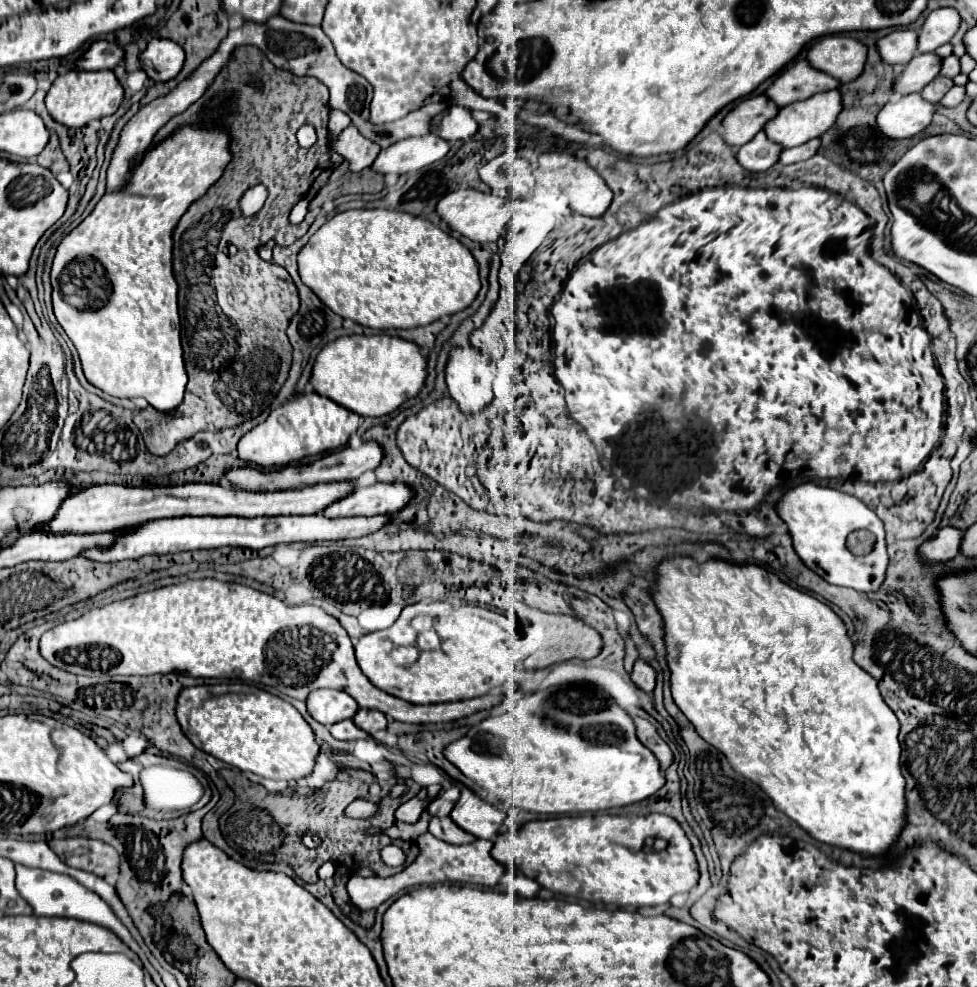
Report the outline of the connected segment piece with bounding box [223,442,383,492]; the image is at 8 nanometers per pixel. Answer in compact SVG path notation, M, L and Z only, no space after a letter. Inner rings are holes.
M363 442L359 448L343 448L337 452L331 452L311 464L291 464L281 470L271 470L271 472L261 472L257 468L229 468L223 472L223 480L227 480L231 486L239 490L249 490L249 492L277 492L277 490L297 490L303 486L315 486L321 482L343 482L343 480L353 480L361 476L363 472L375 470L377 464L381 462L381 448L377 442Z

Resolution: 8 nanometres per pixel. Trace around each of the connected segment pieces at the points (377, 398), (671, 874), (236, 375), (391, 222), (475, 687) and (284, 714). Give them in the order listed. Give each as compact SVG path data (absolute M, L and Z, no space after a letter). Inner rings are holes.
M353 334L353 336L341 336L333 342L329 342L317 356L311 384L317 394L325 394L333 402L345 406L347 410L353 410L359 416L385 416L399 408L403 402L415 398L427 380L427 358L421 354L421 348L415 342L403 340L399 336L387 336L387 334Z
M583 814L583 816L561 816L561 818L547 818L547 820L533 820L527 822L521 830L499 834L495 846L491 850L493 858L505 864L511 870L519 870L527 878L533 878L543 888L567 896L575 896L595 904L621 904L621 906L657 906L667 904L671 896L689 892L697 880L697 860L691 848L689 838L685 836L683 828L677 820L665 814L649 814L639 818L617 816L611 818L607 814ZM657 838L667 840L665 850L655 850L653 842Z
M257 52L257 78L263 80L263 84L265 84L263 90L255 90L255 88L251 88L251 86L243 86L243 84L241 84L241 82L245 80L243 76L235 76L233 72L223 72L223 76L219 76L219 84L211 84L211 86L207 88L207 90L213 90L213 94L205 94L203 98L197 100L197 104L193 104L193 106L187 108L183 114L179 114L179 116L175 116L173 120L169 120L169 122L155 134L155 138L153 138L153 142L151 142L151 148L155 148L155 146L161 144L163 140L167 140L175 130L179 130L181 124L183 124L183 126L187 126L187 124L205 124L205 122L201 122L201 116L199 116L199 114L201 114L201 112L205 114L205 112L209 110L209 106L211 106L209 100L211 100L213 96L217 96L217 94L233 96L233 108L229 108L229 112L223 112L223 116L221 116L221 124L223 124L225 132L229 132L229 136L231 136L231 146L229 146L229 150L231 150L231 156L233 156L233 158L231 158L231 162L225 166L225 170L223 170L221 178L217 180L217 184L213 184L213 186L207 190L205 196L201 196L199 200L195 200L195 202L187 208L187 212L181 216L181 220L177 222L177 226L175 226L175 230L173 230L173 276L175 276L177 286L179 286L181 340L183 340L183 352L185 352L185 366L187 366L187 374L189 374L189 384L187 384L183 402L181 402L173 412L157 412L157 410L153 410L151 406L147 406L145 410L141 410L141 412L137 412L137 414L133 416L133 422L137 424L137 428L139 428L139 432L141 432L143 440L145 440L145 446L149 448L149 452L151 452L153 456L167 456L167 454L181 442L181 436L185 436L185 432L181 432L181 428L177 428L177 416L253 416L253 418L257 418L263 410L267 410L267 408L271 406L271 402L273 402L273 398L277 396L279 388L281 388L283 382L287 380L287 372L289 372L289 368L291 368L291 354L293 354L293 350L291 350L291 344L289 344L289 340L287 340L285 330L287 330L289 320L293 318L293 314L299 310L299 292L297 292L297 286L293 284L291 276L287 274L287 270L281 268L281 266L275 266L275 264L271 264L271 262L265 262L265 260L257 254L257 248L261 248L261 246L263 246L265 242L269 242L269 240L275 240L279 246L289 246L289 244L293 244L297 238L301 238L301 236L309 230L309 226L311 226L311 222L301 222L299 226L291 226L287 218L289 218L291 208L311 190L313 180L315 180L323 170L327 170L327 168L331 166L329 130L327 130L329 110L331 110L331 108L329 108L329 90L327 90L327 86L323 86L319 80L313 80L313 78L309 78L309 76L299 78L299 76L293 76L291 72L285 72L285 70L281 70L281 68L275 68L273 64L269 64L269 60L267 60L261 52ZM305 124L311 124L311 126L315 126L315 130L317 130L317 142L315 142L311 148L301 148L301 146L297 144L297 138L295 138L295 132L297 132L301 126L305 126ZM253 184L265 184L267 190L269 190L269 198L267 198L267 202L265 202L265 206L261 208L259 214L255 214L253 218L243 218L243 216L239 214L237 200L239 200L239 196L241 196L249 186L253 186Z
M347 210L333 216L301 248L297 262L301 280L325 306L341 318L351 318L375 330L431 324L443 316L465 310L481 290L479 266L469 248L429 220L397 210Z
M447 602L405 606L393 626L361 636L355 646L357 664L381 690L413 702L439 704L467 700L501 686L507 668L525 660L525 630L503 612L465 604L459 610Z
M243 682L181 690L177 718L189 740L217 760L271 780L299 780L313 772L319 744L311 726L289 702Z

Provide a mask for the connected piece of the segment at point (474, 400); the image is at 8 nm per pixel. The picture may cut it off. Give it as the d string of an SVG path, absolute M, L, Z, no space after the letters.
M455 348L449 356L445 374L449 396L463 414L475 416L491 404L493 366L487 364L487 358L477 348Z

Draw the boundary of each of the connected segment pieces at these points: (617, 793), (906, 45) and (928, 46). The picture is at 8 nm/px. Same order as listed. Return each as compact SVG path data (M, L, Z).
M579 684L521 698L513 710L485 718L463 738L447 744L443 756L503 804L529 812L595 812L627 806L653 796L665 784L659 760L637 740L631 716L603 690Z
M895 30L879 40L881 58L889 64L907 64L917 54L917 32Z
M955 8L933 10L923 28L919 30L919 52L935 52L943 44L951 42L961 26L961 16Z

